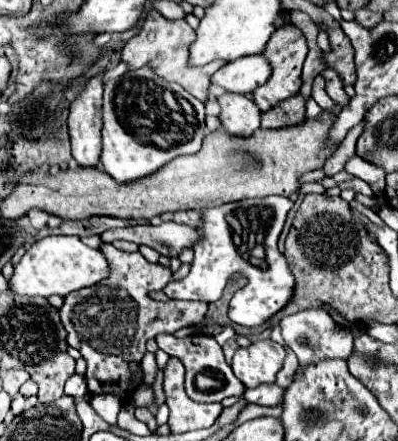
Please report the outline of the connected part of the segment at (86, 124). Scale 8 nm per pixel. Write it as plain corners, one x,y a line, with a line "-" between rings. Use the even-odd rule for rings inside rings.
105,71
91,77
69,107
69,137
73,157
83,167
99,165
101,153
101,97

